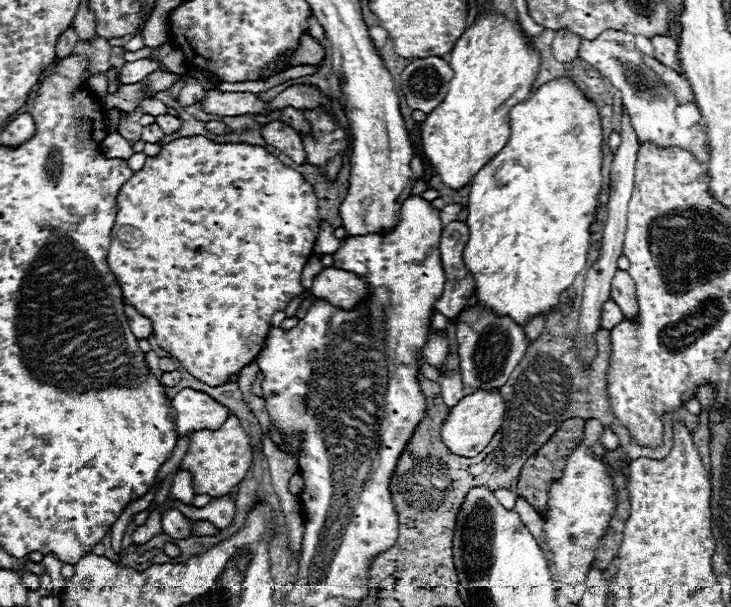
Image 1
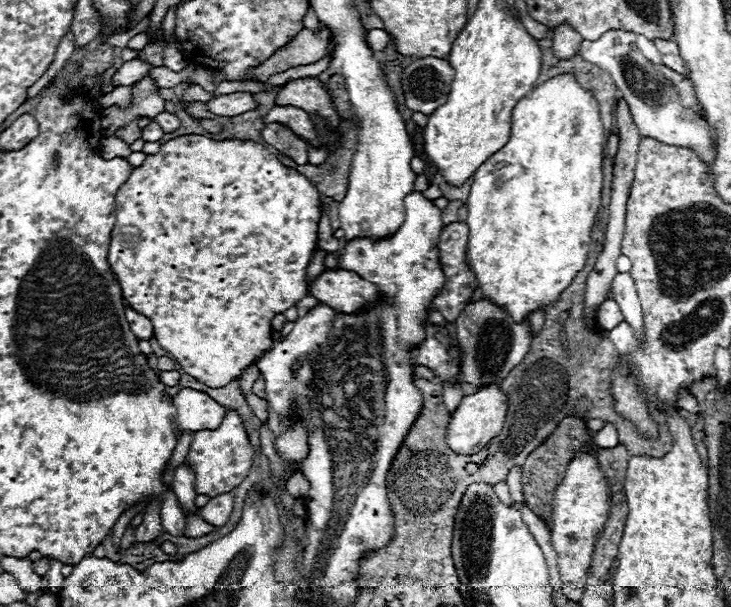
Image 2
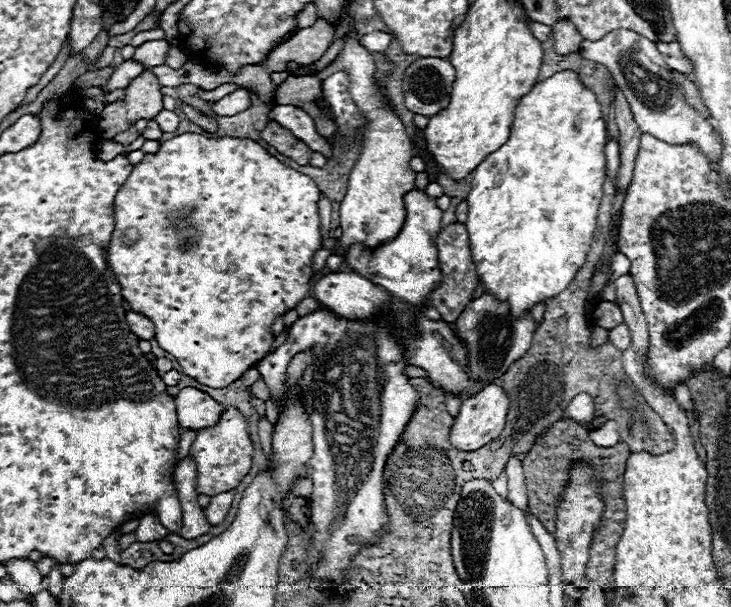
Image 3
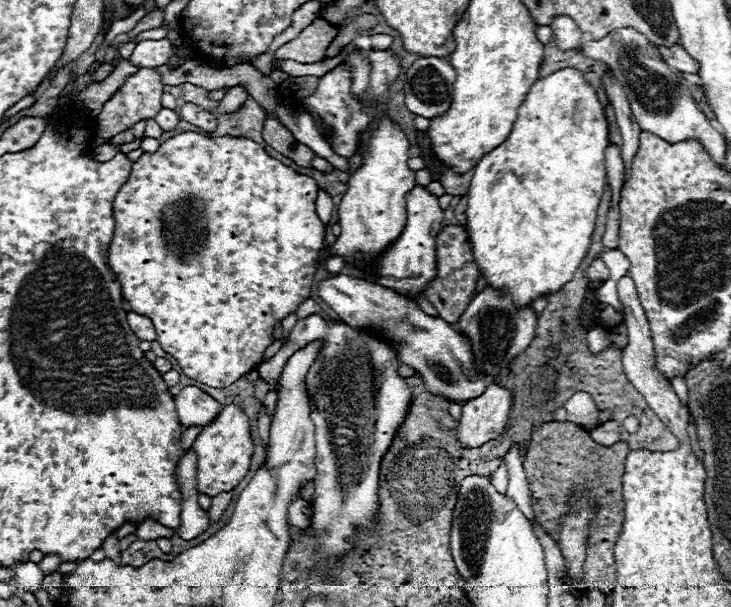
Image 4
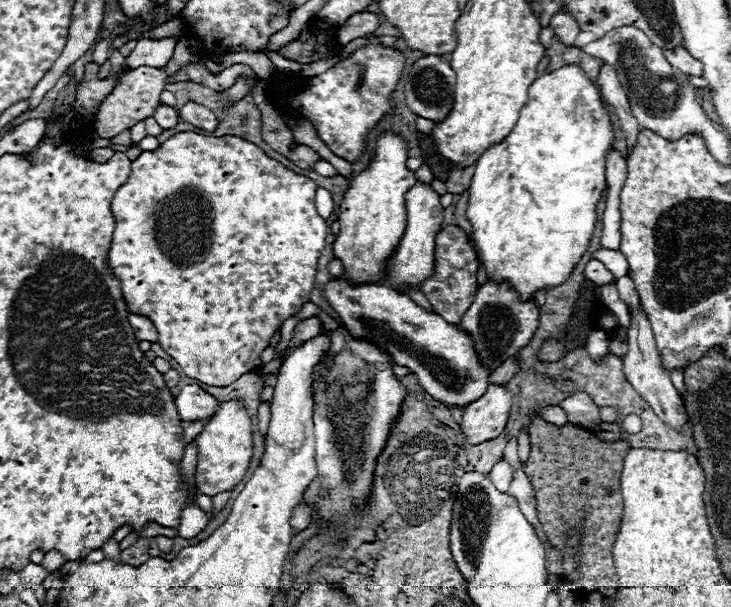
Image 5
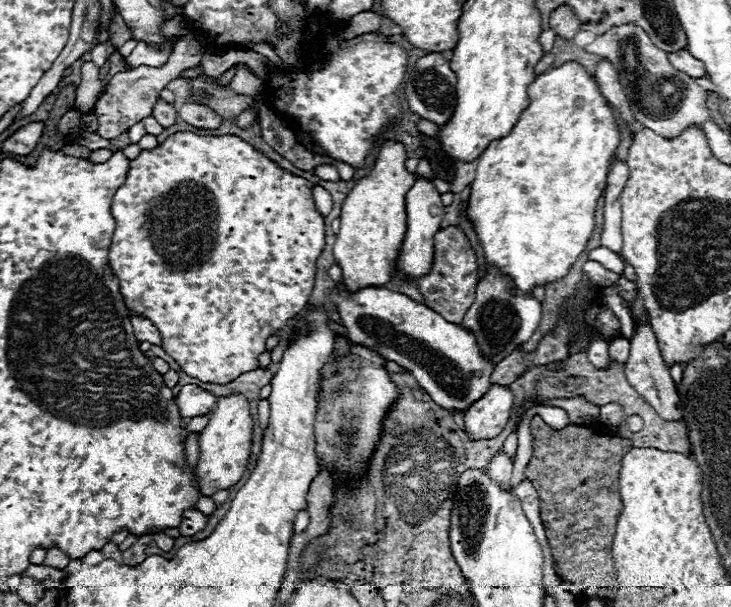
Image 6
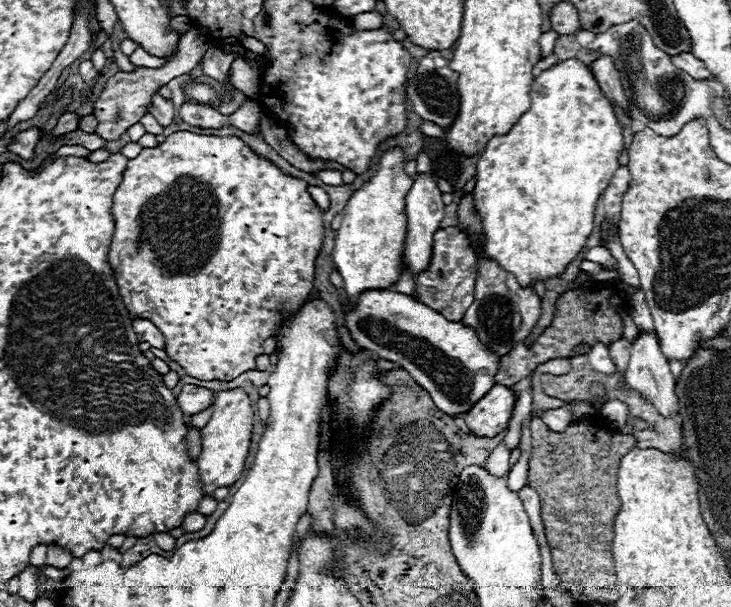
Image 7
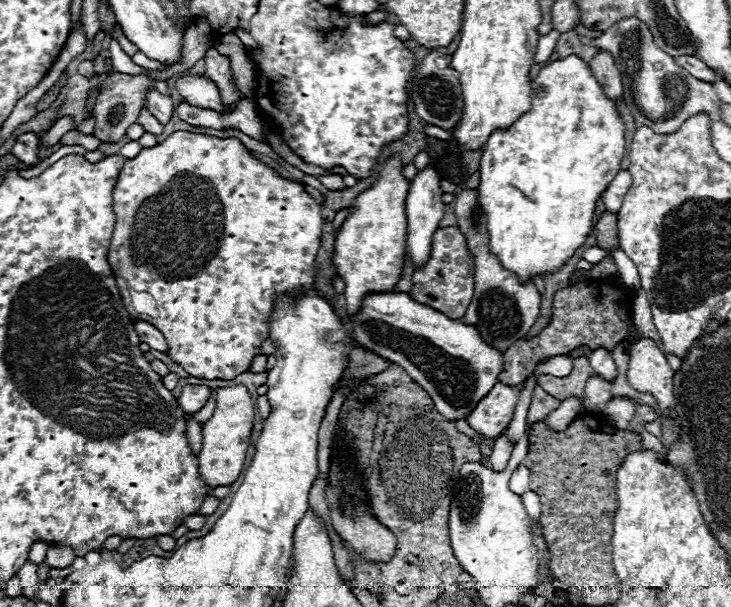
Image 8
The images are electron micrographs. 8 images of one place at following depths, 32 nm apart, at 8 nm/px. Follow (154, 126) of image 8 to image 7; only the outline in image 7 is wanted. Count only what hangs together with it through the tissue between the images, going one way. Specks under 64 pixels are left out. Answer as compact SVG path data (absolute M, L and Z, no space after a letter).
M144 114L144 116L140 118L140 124L146 128L146 132L156 134L156 136L158 136L158 134L162 134L162 130L164 130L164 128L158 124L158 120L156 120L152 114Z

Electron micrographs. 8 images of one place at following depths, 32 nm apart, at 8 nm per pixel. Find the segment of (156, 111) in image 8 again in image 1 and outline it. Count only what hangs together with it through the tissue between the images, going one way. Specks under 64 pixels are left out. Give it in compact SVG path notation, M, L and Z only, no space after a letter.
M170 114L156 116L156 122L158 122L158 126L162 126L164 134L172 134L172 132L180 130L180 120L176 116L170 116Z

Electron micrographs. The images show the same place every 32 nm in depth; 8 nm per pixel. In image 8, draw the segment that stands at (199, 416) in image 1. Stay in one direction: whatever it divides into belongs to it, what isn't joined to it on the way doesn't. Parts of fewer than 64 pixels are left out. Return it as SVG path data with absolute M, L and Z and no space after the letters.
M188 384L188 386L182 388L178 404L182 406L182 410L186 410L186 414L194 414L194 412L198 412L206 404L208 396L210 396L210 388L208 386Z

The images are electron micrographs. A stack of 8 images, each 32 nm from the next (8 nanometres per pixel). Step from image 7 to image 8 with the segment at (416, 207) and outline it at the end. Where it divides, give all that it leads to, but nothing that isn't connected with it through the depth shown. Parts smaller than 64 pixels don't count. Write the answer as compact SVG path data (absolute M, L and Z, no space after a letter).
M430 164L428 168L420 170L408 190L406 196L406 254L412 258L414 266L422 266L428 256L430 256L430 246L432 246L432 234L438 228L438 222L444 216L444 202L442 202L442 188L440 188L440 174L438 170Z

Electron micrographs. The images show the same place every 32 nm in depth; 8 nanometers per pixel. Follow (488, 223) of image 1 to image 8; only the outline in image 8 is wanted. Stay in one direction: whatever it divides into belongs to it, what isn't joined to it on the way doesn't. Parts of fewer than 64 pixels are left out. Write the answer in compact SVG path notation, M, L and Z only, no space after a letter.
M566 56L562 60L552 60L550 64L542 66L538 76L532 80L530 84L532 88L532 110L524 112L512 126L508 126L506 130L494 130L488 138L488 142L484 144L484 154L482 154L482 162L480 162L480 188L478 188L478 202L484 210L484 214L488 216L488 232L490 232L490 250L500 258L502 266L516 272L522 280L526 280L528 276L536 276L536 274L544 274L544 272L554 272L560 264L564 264L578 246L584 244L586 236L592 232L594 228L594 208L598 198L602 196L602 192L610 186L610 182L614 180L614 176L620 172L620 162L626 154L626 138L624 138L624 122L616 110L616 102L610 100L600 82L594 78L592 68L578 56Z

